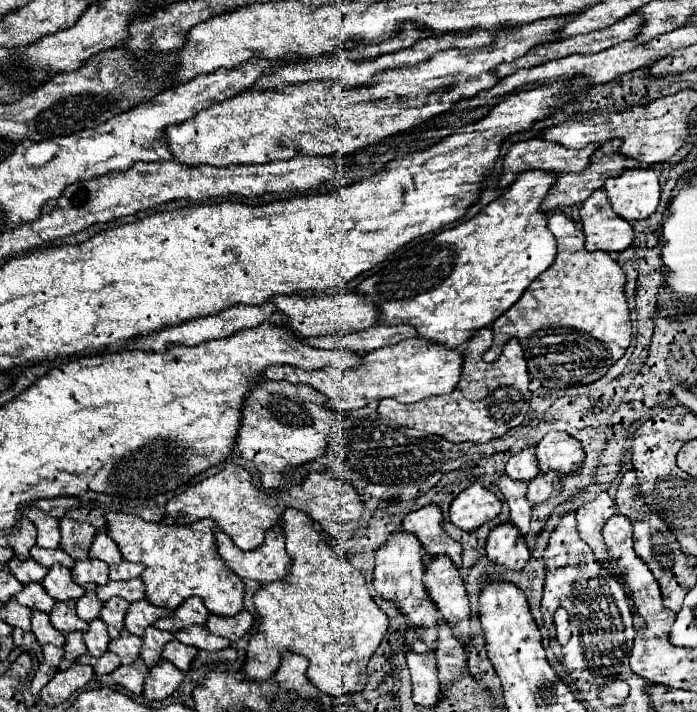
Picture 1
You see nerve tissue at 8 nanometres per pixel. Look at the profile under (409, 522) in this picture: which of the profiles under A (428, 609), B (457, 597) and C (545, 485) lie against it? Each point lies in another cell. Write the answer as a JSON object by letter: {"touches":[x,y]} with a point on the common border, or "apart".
{"A":{"touches":[418,540]},"B":{"touches":[447,557]},"C":"apart"}

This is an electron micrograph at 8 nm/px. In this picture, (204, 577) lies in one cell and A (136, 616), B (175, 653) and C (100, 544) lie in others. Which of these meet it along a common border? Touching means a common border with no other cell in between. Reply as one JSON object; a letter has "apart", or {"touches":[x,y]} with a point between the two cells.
{"A":{"touches":[158,605]},"B":"apart","C":{"touches":[115,543]}}

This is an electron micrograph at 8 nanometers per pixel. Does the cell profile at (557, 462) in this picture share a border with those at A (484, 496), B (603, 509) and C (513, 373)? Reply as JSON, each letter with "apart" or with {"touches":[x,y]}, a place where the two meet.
{"A":"apart","B":"apart","C":"apart"}

